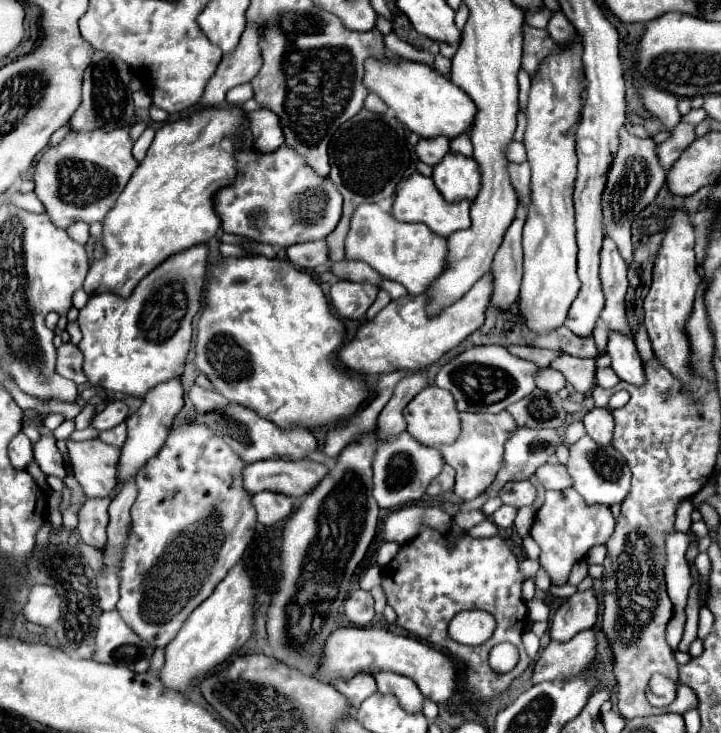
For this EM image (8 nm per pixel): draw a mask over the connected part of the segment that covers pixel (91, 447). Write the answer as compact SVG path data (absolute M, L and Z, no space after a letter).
M100 439L74 443L68 441L72 471L86 497L110 497L118 487L116 465L120 449L102 443Z

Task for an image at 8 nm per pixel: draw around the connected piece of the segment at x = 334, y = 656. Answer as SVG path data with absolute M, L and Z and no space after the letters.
M342 627L336 629L324 647L324 659L320 665L322 677L352 677L356 673L378 673L392 671L398 675L410 677L424 697L430 697L436 703L450 701L458 691L458 665L434 649L428 643L422 643L414 637L394 635L378 627Z

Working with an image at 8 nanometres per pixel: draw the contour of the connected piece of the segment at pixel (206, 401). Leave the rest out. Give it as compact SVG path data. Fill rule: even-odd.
M192 385L190 391L188 391L188 399L194 403L196 411L202 413L202 411L212 411L212 409L218 409L222 407L224 403L228 403L220 393L216 391L208 391L200 385Z

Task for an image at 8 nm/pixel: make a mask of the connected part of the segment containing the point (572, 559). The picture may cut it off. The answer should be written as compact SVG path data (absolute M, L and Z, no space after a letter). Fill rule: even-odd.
M572 487L564 491L546 491L546 501L538 509L532 523L532 537L542 549L538 563L550 575L552 585L564 585L572 565L582 561L594 545L606 543L614 531L614 525L616 521L610 513L610 507L586 505L582 495L578 495Z

